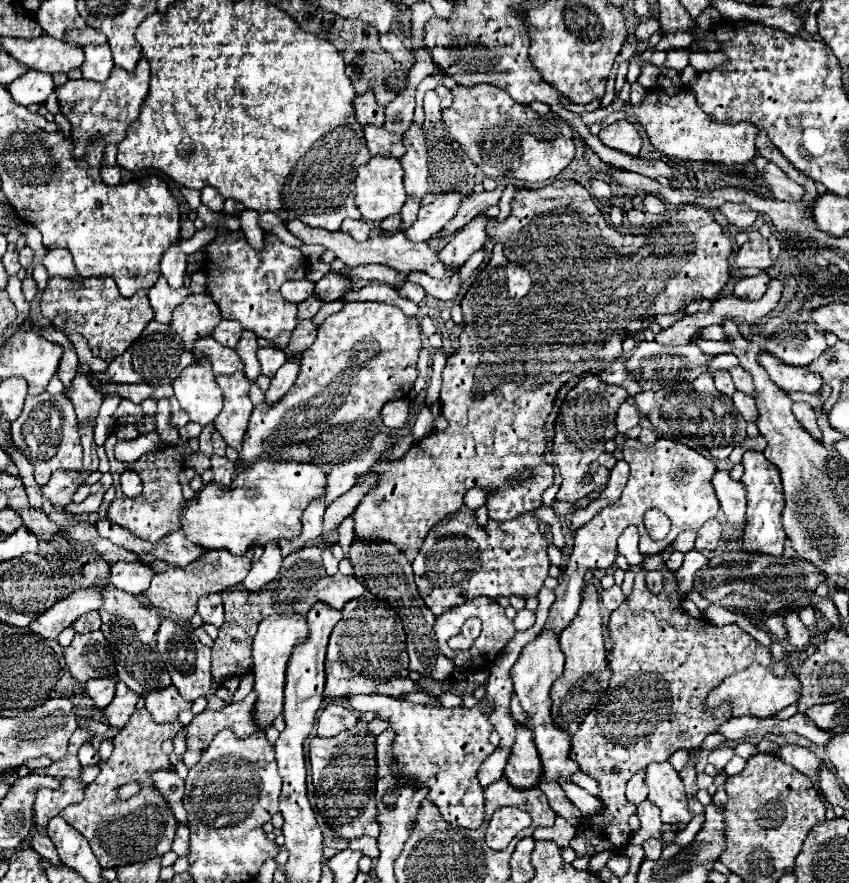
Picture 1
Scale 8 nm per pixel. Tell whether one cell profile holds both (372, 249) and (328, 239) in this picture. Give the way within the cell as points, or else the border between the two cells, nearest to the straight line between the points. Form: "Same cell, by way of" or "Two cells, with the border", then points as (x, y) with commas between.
Same cell, by way of (350, 251)

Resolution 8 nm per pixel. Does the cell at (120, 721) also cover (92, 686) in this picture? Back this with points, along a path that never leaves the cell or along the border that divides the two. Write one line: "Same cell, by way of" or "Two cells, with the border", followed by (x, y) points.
Two cells, with the border (102, 712), (114, 700), (117, 682)

